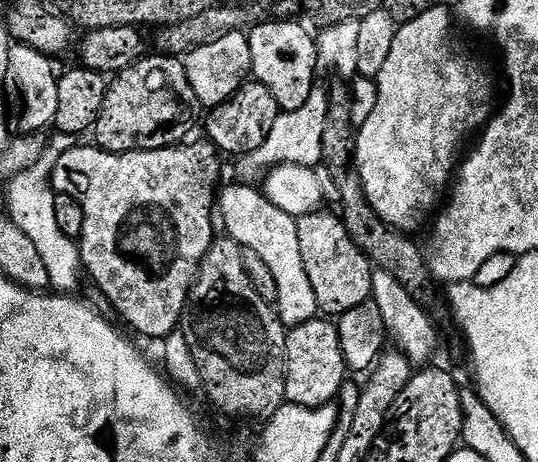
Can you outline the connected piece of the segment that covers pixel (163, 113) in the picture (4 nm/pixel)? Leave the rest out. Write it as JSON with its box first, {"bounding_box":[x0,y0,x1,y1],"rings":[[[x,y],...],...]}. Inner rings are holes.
{"bounding_box":[93,56,200,154],"rings":[[[175,56],[158,57],[140,58],[129,69],[120,70],[114,75],[113,81],[108,85],[99,119],[93,127],[93,135],[95,134],[96,138],[94,141],[104,150],[114,154],[130,154],[133,150],[165,150],[165,140],[169,140],[171,136],[159,134],[159,122],[169,120],[175,114],[175,108],[161,108],[163,100],[167,102],[167,106],[171,100],[175,100],[177,106],[200,106],[197,92],[193,92],[189,84],[186,65]],[[145,88],[163,90],[165,94],[157,92],[157,96],[149,96],[145,94]]]}

